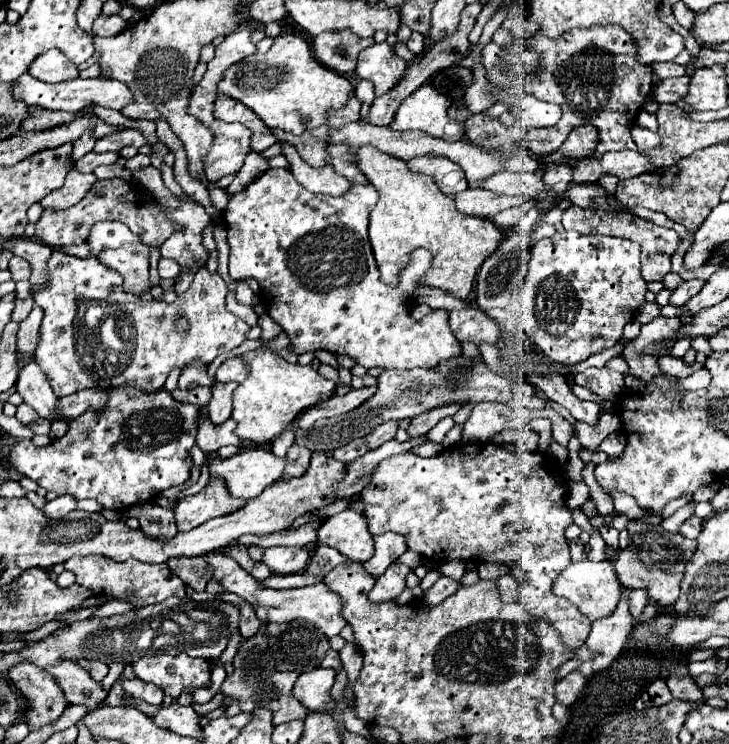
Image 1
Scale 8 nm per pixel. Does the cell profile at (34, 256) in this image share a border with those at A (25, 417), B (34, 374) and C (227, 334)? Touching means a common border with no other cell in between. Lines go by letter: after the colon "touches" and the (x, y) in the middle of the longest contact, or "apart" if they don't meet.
A: apart
B: apart
C: touches (47, 274)

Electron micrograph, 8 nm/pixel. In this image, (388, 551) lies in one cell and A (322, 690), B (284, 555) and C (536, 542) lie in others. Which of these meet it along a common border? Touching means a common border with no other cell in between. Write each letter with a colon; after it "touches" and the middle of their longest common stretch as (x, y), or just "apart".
A: apart
B: apart
C: touches (395, 532)

